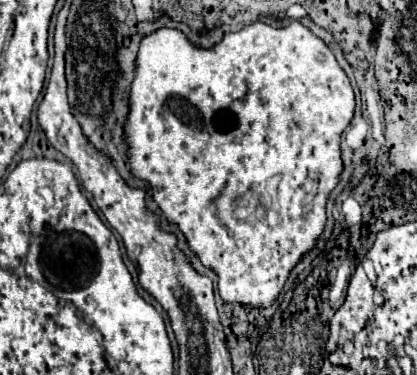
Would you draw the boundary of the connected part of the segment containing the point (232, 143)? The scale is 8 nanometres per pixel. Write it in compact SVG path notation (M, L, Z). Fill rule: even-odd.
M258 22L254 26L242 28L240 32L226 34L222 42L218 42L212 50L196 48L186 40L182 32L172 28L162 28L148 34L140 44L136 78L132 82L132 92L130 92L130 104L132 108L128 114L128 128L124 130L124 134L128 140L128 158L134 176L150 182L152 198L160 206L164 216L170 222L178 224L190 248L200 256L202 264L212 268L220 276L220 296L226 302L250 304L256 308L270 306L278 298L290 270L298 264L302 254L314 248L318 236L322 234L326 226L326 214L324 214L326 200L330 190L338 184L338 174L342 172L340 134L354 116L354 92L348 76L338 66L330 48L300 22L292 22L286 28L270 28ZM216 200L226 202L222 206L228 208L228 214L218 216Z

